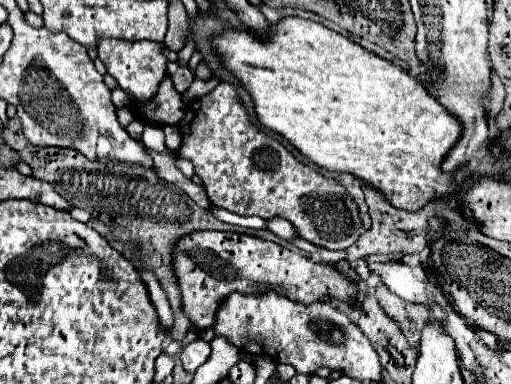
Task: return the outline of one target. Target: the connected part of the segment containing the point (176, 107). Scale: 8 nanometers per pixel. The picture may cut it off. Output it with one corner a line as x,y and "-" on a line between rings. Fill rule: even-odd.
165,77
157,89
157,93
147,101
135,101
129,107
137,119
145,125
165,127
165,125
179,125
185,115
181,93
175,91
171,77

